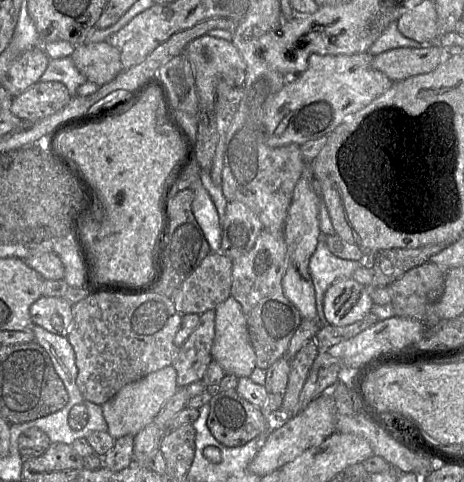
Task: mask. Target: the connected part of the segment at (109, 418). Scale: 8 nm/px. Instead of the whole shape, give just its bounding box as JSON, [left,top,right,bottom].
[102,365,177,439]

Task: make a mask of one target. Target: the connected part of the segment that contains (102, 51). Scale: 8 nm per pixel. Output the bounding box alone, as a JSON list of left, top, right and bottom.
[70,41,123,86]

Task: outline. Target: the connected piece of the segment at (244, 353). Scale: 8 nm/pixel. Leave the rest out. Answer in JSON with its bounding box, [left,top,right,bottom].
[212,296,256,377]

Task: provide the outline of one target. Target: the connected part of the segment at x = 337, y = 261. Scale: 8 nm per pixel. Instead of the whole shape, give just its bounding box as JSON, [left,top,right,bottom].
[309,233,364,325]

